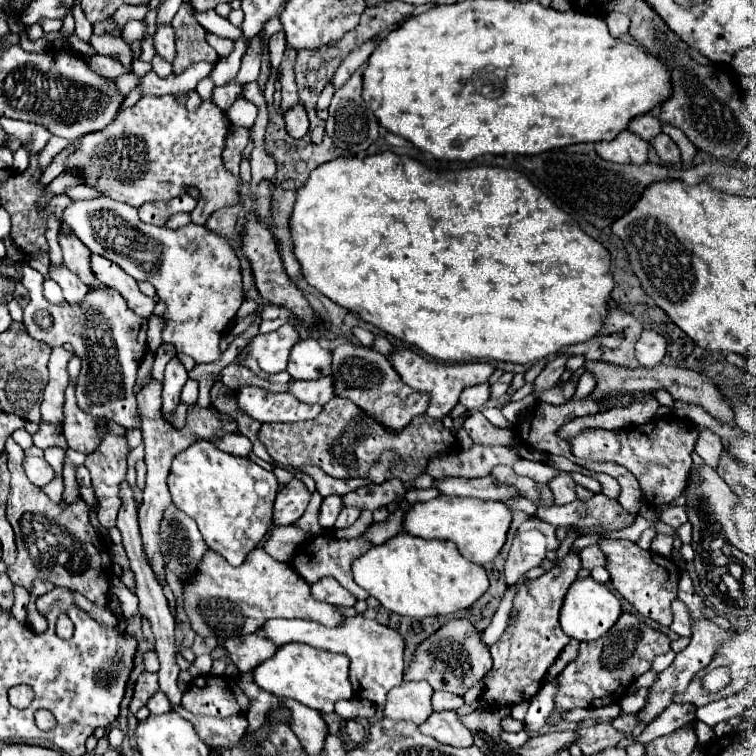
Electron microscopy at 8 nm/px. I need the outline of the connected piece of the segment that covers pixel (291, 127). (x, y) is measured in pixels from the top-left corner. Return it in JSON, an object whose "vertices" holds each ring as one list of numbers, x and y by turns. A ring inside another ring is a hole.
{"vertices":[[300,103,294,105,294,109,286,111,286,113,284,113,284,119,286,119,286,129,288,129,288,133,290,133,292,137,296,137,296,139,304,137,304,135,310,131,310,121,308,121,308,117,306,117,306,109,304,109]]}

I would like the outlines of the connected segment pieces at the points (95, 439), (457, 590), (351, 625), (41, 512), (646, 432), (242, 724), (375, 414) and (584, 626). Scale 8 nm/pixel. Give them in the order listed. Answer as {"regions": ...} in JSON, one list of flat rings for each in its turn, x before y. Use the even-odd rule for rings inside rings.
{"regions":[[[72,353,72,359,68,363,68,375,70,383,66,387,66,403,64,403,64,423,62,423,62,433,68,441,70,449,76,449,84,455,90,455,98,449,102,435,126,435,126,429,118,425,112,419,98,419,92,417,90,413,84,413,76,402,76,383,80,375,82,359]],[[408,533,370,547,352,563,352,571,354,581,376,597,382,607,414,619,462,611,476,603,488,587,484,567,464,559,452,541,426,541]],[[364,615,346,617,336,627,326,627,318,621,308,621,308,619,268,619,260,629,260,633,278,647,296,641,316,649,346,655,350,659,350,683,356,697,368,699,374,705,384,705,386,693,402,683,404,639,398,635,398,631,380,625,374,619,366,619]],[[8,437,6,439,8,453,8,469,12,473,12,489,8,497,8,521,16,533,18,559,8,567,8,577,24,587,28,593,32,591,34,579,46,579,50,583,74,589,82,593,88,601,106,607,112,579,112,557,104,541,100,541,96,529,88,521,88,505,78,501,60,509,52,499,36,485,28,481,22,469,24,451,22,447]],[[652,419,650,423,644,423,640,427,628,427,628,429,618,429,618,431,604,431,604,429,584,429,578,437,570,439,570,447,572,447,572,453,576,457,582,457,582,459,588,459,588,461,612,461,612,463,618,463,622,467,626,467,640,483,640,489,642,489,642,495,644,499,648,501,650,507,661,506,669,504,672,499,680,497,684,487,686,487,686,475,690,473,690,467,692,467,692,459,690,459,690,453,694,451,694,443,696,443,696,437,698,437,698,427,694,423,688,423,688,421,672,421,672,419]],[[174,705,174,711,194,725,196,733,200,735,200,739,206,745,232,747,234,743,238,743,238,739,242,739,242,735,246,733,246,727,248,727,244,713,242,715,230,715,230,717,194,715,184,705]],[[342,343,332,349,332,379,334,393,356,403,366,415,386,427,388,433,398,435,416,415,426,415,430,395,424,391,414,391,402,383,400,375,392,369,386,355,372,351,368,347,356,347,352,343]],[[586,577,586,579,576,579,570,585,570,589,564,597,562,611,560,611,560,625,566,631,566,635,570,635,572,639,596,641,616,625,620,615,622,615,620,599,606,585,596,583,594,579]]]}

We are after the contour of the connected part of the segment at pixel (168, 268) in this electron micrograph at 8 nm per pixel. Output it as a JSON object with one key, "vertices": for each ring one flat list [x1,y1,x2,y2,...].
{"vertices":[[108,197,90,199,90,201,74,201,64,211,64,219,74,231,74,235,92,251,98,253,116,265,120,265,128,275,136,281,150,281,156,287,156,293,162,301,166,301,166,327,162,331,162,339,172,343,178,353,190,355,196,363,212,363,222,357,218,341,224,333,224,327,236,317,238,307,242,305,242,275,240,261,232,249,232,245,208,231,202,225,186,225,176,231,156,225,146,225,138,219,138,211,126,203,118,203]]}

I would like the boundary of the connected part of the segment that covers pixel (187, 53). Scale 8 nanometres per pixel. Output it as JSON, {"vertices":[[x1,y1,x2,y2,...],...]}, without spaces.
{"vertices":[[190,1,182,3,182,7,174,17,172,27,176,31,176,59,172,63,174,75,184,73,190,65,198,61,206,63,218,61,218,53,206,43,204,27,196,21]]}

